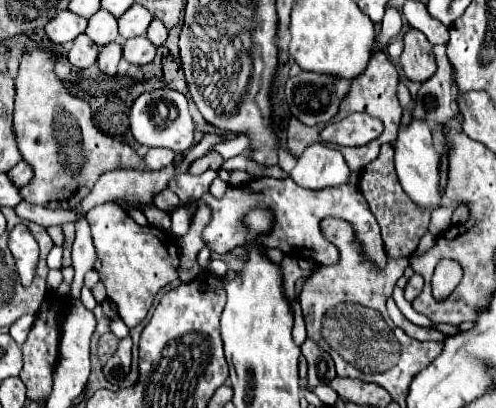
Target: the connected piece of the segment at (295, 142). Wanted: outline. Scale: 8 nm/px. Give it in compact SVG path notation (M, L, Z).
M295 116L289 118L289 128L287 128L287 146L289 146L289 152L299 158L299 154L305 150L305 146L313 146L319 140L319 130L321 126L305 126L301 124Z

